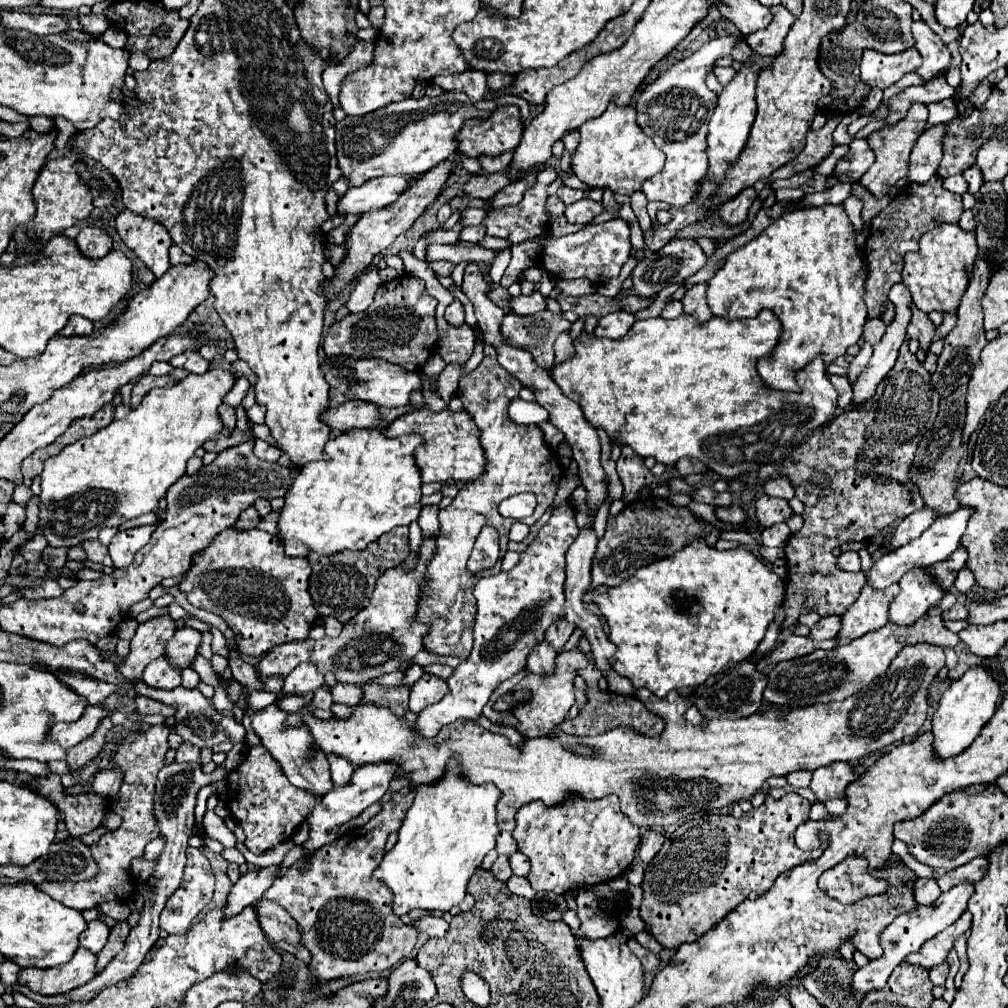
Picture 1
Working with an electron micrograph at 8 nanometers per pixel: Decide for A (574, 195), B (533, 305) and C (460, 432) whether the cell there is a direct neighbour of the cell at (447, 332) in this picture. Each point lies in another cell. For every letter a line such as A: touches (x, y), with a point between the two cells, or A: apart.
A: apart
B: apart
C: apart

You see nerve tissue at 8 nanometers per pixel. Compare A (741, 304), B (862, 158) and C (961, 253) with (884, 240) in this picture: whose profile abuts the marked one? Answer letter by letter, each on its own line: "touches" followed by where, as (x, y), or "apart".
A: touches (863, 296)
B: apart
C: touches (919, 244)

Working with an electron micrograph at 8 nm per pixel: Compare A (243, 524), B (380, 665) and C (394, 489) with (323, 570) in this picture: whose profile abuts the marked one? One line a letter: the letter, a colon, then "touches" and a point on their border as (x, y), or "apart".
A: apart
B: touches (372, 593)
C: touches (357, 549)

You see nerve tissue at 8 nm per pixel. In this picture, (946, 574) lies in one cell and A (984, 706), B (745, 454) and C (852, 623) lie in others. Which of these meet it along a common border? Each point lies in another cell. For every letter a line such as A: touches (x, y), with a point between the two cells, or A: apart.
A: apart
B: apart
C: apart

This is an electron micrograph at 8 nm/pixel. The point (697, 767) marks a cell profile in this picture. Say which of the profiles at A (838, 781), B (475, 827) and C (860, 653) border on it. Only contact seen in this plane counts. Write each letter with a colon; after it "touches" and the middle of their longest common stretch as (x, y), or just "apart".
A: touches (832, 763)
B: touches (471, 783)
C: touches (861, 688)

